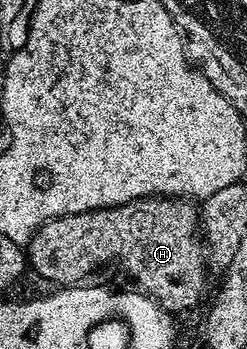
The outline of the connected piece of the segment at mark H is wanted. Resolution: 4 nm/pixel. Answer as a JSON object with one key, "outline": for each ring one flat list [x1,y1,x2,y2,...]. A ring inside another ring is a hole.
{"outline":[[148,195,145,199,135,199,129,203,123,203,117,207,103,207,97,211,87,211,86,213,74,213,73,215,63,215,57,219,51,219,43,223,37,231,34,232,32,238,26,244,26,259,32,267,44,279,56,283,52,285,80,285,85,282,87,275,95,273,99,267,121,267,122,270,128,271,128,275,133,279,135,286,139,288,143,294,149,299,156,300,163,311,179,313,187,307,192,307,204,295,204,286,208,283,209,272,206,270,206,251,202,246,202,220,195,202,187,199,173,199,162,195]]}

